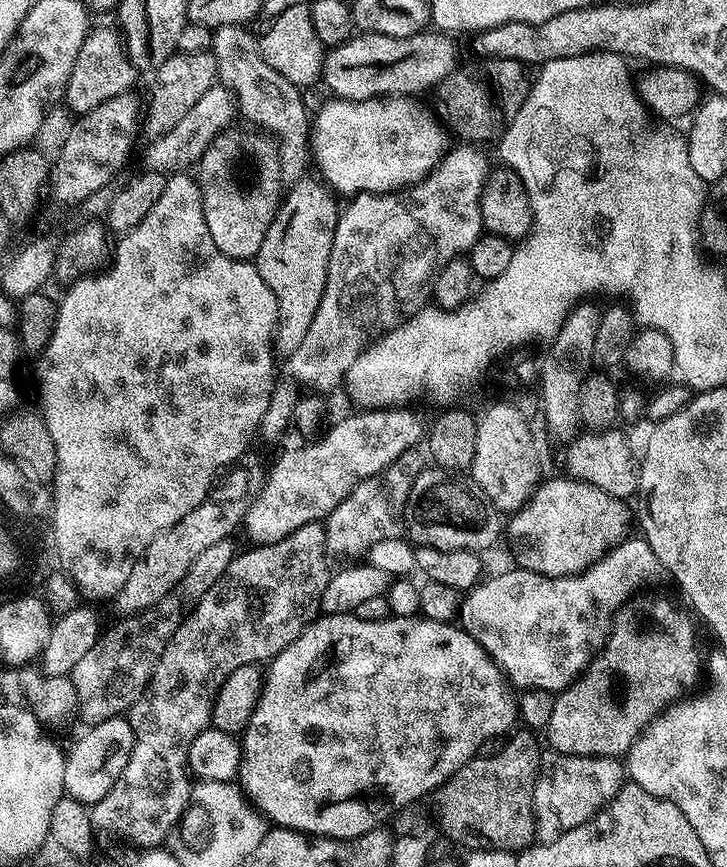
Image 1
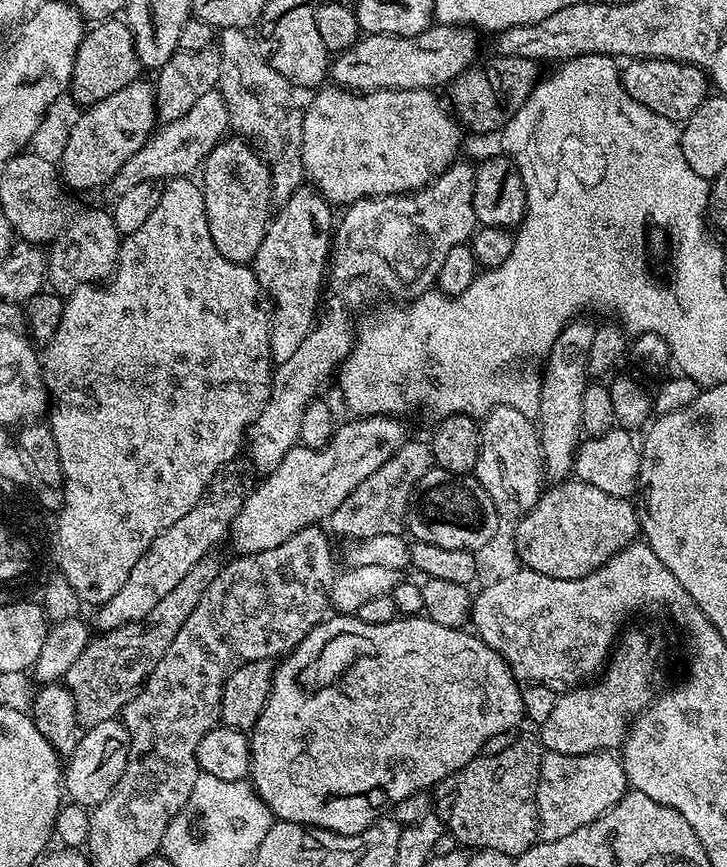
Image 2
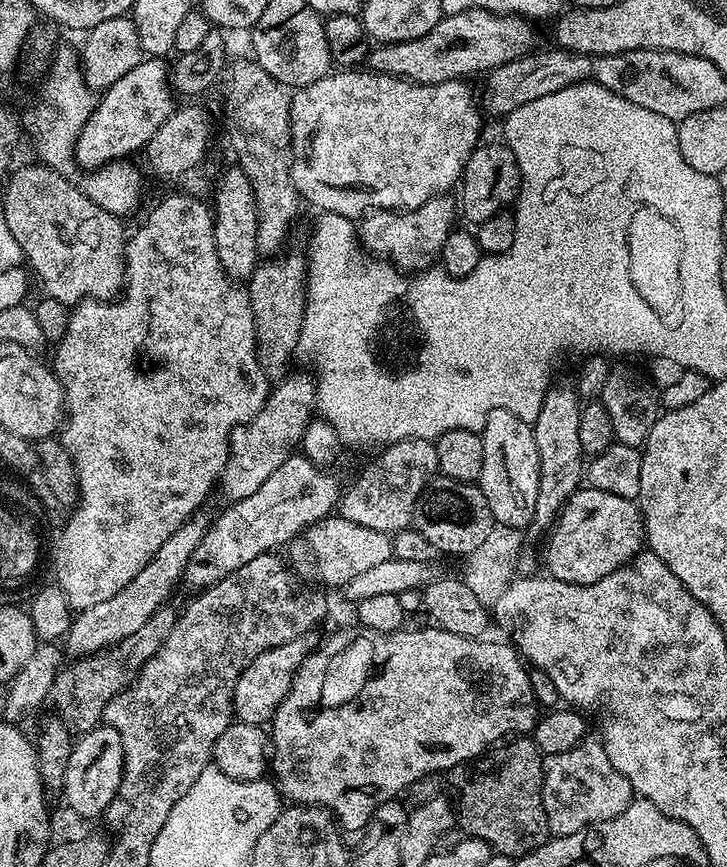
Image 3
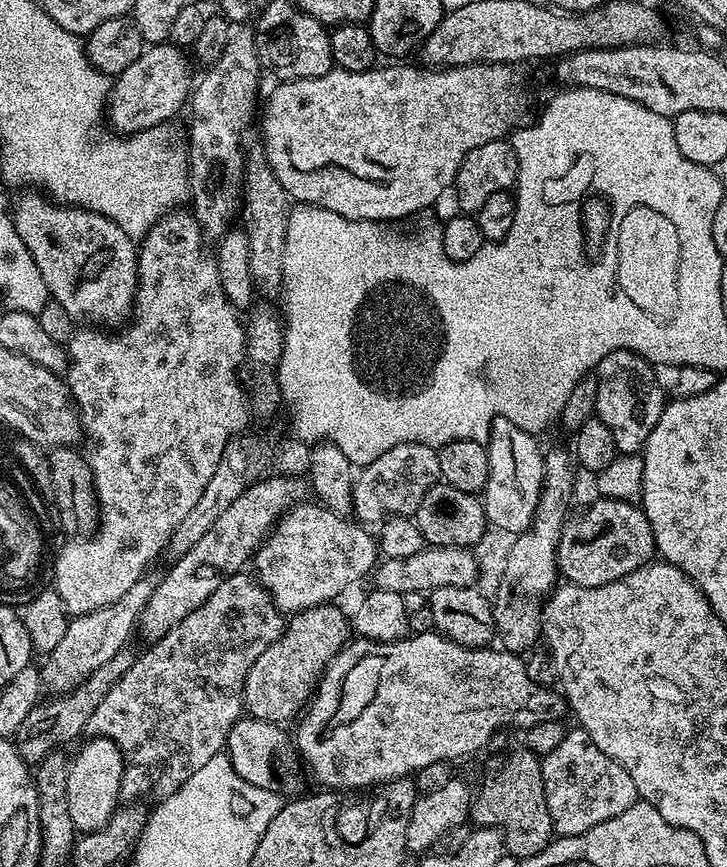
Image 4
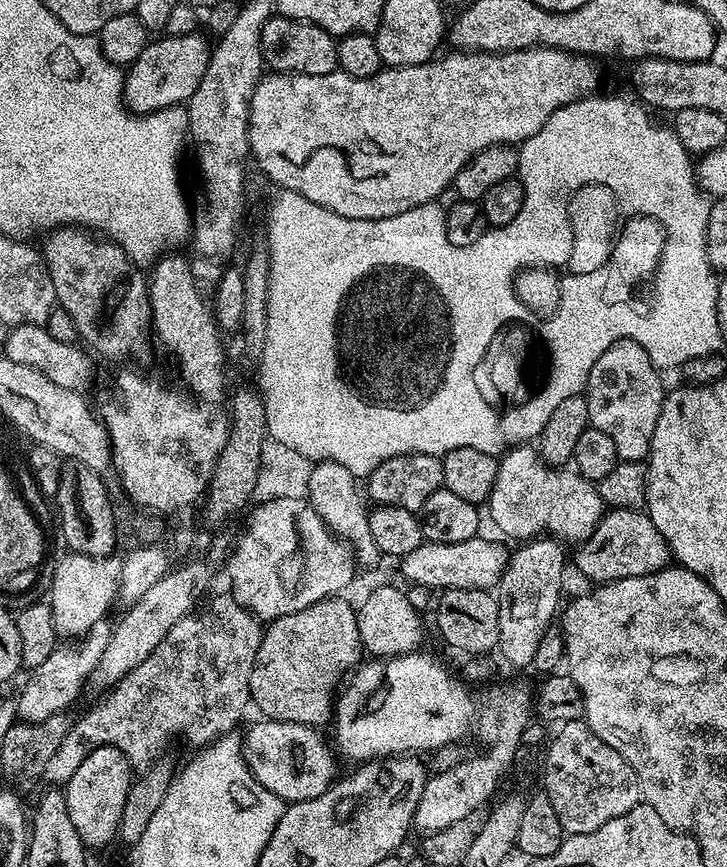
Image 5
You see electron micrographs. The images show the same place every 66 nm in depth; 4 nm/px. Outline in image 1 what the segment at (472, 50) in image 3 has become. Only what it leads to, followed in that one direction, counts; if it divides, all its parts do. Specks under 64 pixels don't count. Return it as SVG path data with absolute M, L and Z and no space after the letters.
M425 30L406 38L394 38L373 32L363 33L362 38L353 34L336 48L327 49L322 84L332 91L333 97L341 100L375 100L378 96L415 97L415 92L424 92L427 88L428 91L435 89L437 84L441 84L458 67L456 44L452 40L455 39L451 35L439 30Z

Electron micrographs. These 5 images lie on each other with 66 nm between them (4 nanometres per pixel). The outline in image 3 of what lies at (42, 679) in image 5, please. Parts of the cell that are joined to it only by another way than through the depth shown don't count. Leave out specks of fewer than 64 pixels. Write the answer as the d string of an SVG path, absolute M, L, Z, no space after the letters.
M203 514L190 517L178 530L174 530L174 534L170 534L170 538L166 538L166 542L162 542L162 546L158 546L154 558L150 558L150 562L138 570L138 578L126 582L126 586L122 586L114 598L106 598L106 602L97 602L95 606L79 609L73 615L66 637L67 655L69 652L72 658L92 656L122 642L122 638L135 634L141 626L146 626L152 615L169 603L168 595L171 594L172 587L181 581L190 554L198 550L198 542L202 542L209 527L209 517L206 518Z

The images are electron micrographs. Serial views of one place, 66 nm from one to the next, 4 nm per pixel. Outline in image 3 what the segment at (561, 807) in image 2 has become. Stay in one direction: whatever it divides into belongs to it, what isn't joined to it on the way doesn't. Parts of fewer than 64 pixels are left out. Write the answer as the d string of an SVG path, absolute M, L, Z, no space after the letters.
M585 738L570 750L562 750L553 756L544 756L544 781L542 782L542 802L548 819L548 830L553 837L569 836L592 824L618 818L622 810L632 803L634 793L628 779L610 762L603 743L599 739Z

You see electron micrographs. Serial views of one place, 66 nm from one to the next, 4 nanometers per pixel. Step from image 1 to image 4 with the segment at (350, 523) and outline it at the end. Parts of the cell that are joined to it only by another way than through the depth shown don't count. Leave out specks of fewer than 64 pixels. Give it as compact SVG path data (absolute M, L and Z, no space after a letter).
M402 442L398 446L390 446L386 454L378 454L374 462L363 465L355 473L352 481L352 509L355 519L363 522L365 525L379 525L390 516L410 516L415 517L418 506L426 494L440 480L440 471L438 470L438 451L431 444L422 442Z

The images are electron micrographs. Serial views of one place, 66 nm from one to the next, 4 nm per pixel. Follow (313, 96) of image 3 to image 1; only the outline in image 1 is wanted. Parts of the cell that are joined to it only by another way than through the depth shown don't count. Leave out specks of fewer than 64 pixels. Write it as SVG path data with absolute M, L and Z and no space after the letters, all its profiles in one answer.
M378 96L375 100L332 98L329 101L317 116L315 113L310 136L315 151L317 148L320 152L332 155L321 158L320 174L337 193L345 192L345 197L351 198L357 192L394 192L409 184L417 184L436 169L437 162L444 157L449 147L449 133L433 115L427 116L415 104L415 99L406 96Z

